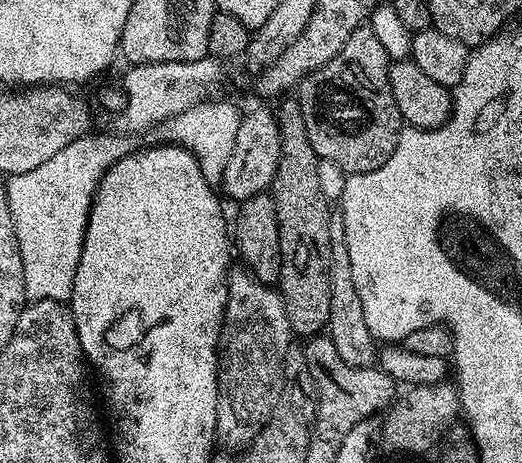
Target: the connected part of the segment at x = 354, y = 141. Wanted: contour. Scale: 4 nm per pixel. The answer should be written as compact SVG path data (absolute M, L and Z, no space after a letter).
M368 26L358 28L344 42L340 54L332 58L323 68L304 77L296 89L296 99L300 106L300 114L304 114L304 127L308 129L308 142L312 142L312 150L319 160L334 162L347 174L371 172L392 154L398 141L398 135L404 131L404 121L396 106L396 98L392 98L390 85L389 54L380 46L376 34Z

